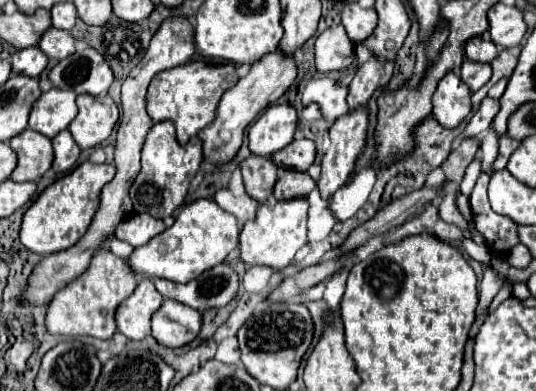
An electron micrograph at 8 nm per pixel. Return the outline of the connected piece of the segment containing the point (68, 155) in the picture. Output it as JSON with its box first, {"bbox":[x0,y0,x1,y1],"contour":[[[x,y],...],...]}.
{"bbox":[51,129,81,173],"contour":[[[67,129],[53,137],[53,151],[55,151],[55,157],[53,157],[53,167],[51,169],[55,173],[69,171],[77,163],[79,153],[81,153],[79,145],[73,141],[73,137]]]}

